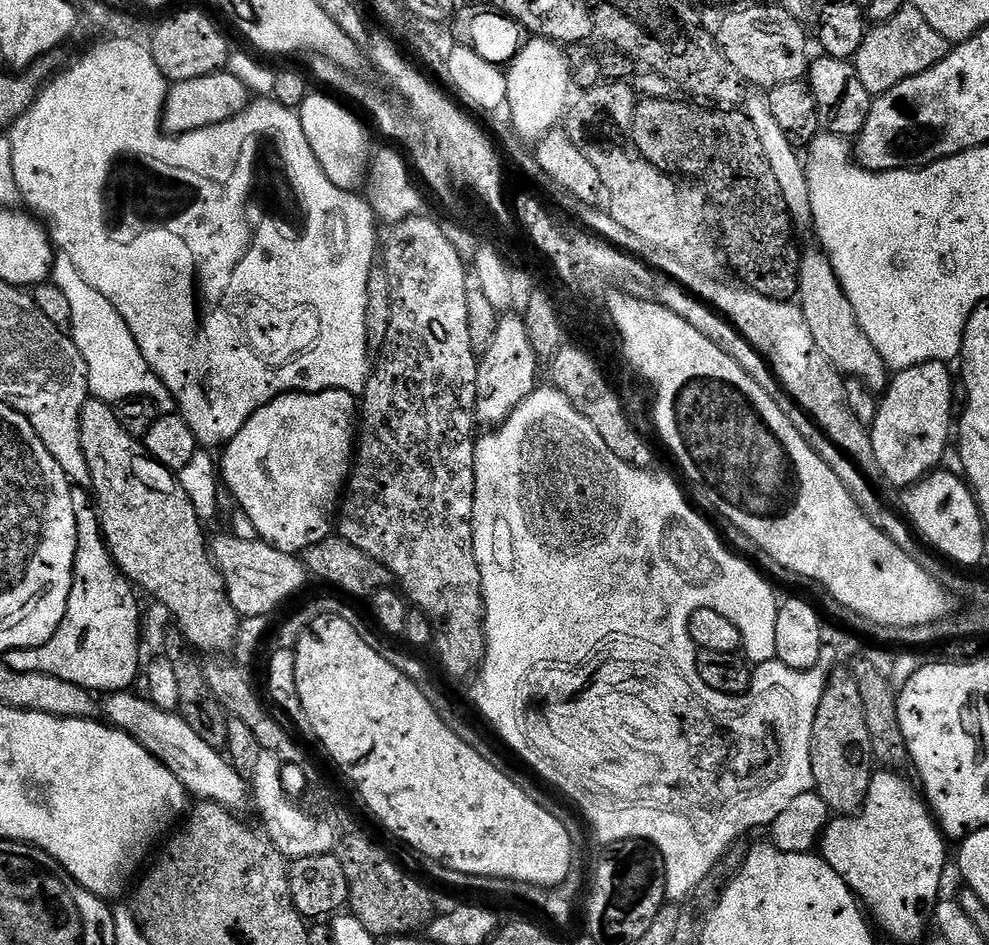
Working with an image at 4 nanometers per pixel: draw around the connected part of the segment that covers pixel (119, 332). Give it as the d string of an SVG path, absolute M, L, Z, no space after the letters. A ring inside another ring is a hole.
M59 251L53 257L50 280L58 286L58 290L62 290L62 294L66 294L66 299L70 302L72 315L70 335L88 367L89 393L95 399L104 400L113 406L126 398L143 396L145 400L153 400L156 403L157 413L175 413L176 400L143 358L142 351L139 350L138 343L130 332L130 327L121 314L118 314L118 310L86 282L77 266L73 265L69 255Z

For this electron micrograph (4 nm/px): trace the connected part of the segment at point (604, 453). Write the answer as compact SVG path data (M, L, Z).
M544 386L537 387L535 392L531 392L530 395L516 407L514 414L510 414L510 418L506 418L503 424L489 432L492 432L489 436L481 435L476 441L476 465L474 466L476 493L474 494L474 514L472 515L474 554L478 558L478 570L482 574L482 590L484 591L484 637L486 638L486 650L484 651L484 661L475 677L475 680L477 680L470 692L470 696L475 706L496 728L501 738L512 747L542 779L558 788L566 797L570 798L584 811L585 817L583 816L583 819L585 821L588 819L589 822L592 823L592 828L596 831L597 838L605 840L605 845L611 846L618 840L647 840L648 843L655 846L662 854L664 865L666 866L666 897L672 902L683 902L682 900L686 899L687 896L711 874L712 867L723 858L723 848L728 847L729 844L738 839L743 832L748 832L751 828L760 828L763 824L764 827L771 826L778 818L778 814L782 814L782 810L786 810L786 806L790 806L790 802L794 802L794 798L799 798L800 795L815 789L816 783L814 782L814 774L812 773L812 731L814 730L814 718L818 710L818 702L822 698L825 686L828 684L828 677L831 676L834 671L834 663L832 664L831 660L833 657L828 654L821 655L820 661L806 672L794 670L778 659L768 661L765 664L755 665L752 674L752 684L748 687L747 692L742 693L740 696L730 696L726 692L710 690L710 686L706 686L706 682L702 682L702 678L698 675L698 649L696 643L690 638L690 618L700 609L715 610L725 618L730 618L730 622L734 622L734 626L738 626L740 636L748 636L748 640L772 640L772 636L776 636L778 610L781 605L781 601L779 599L776 600L776 592L773 589L775 587L753 565L737 553L734 553L723 542L717 529L715 532L690 506L681 488L672 477L666 474L655 476L652 470L648 468L635 468L632 464L622 462L622 458L618 458L618 454L614 454L614 450L610 450L606 446L606 442L602 442L602 434L598 434L598 430L594 430L590 418L583 416L557 388L551 386L545 386L545 388Z

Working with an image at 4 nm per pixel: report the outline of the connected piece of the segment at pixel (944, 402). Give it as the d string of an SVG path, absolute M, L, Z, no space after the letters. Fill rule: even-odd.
M927 360L926 363L919 364L918 366L899 369L899 371L891 377L886 391L879 397L879 408L876 417L870 425L870 435L872 438L872 445L874 446L874 458L876 459L875 467L877 469L880 468L881 474L884 475L897 490L903 490L911 485L917 484L923 476L926 476L929 472L933 471L933 469L939 465L936 463L943 458L944 451L948 448L948 431L950 431L951 428L953 431L954 428L954 416L952 420L952 376L948 373L948 368L949 365L947 363L939 360Z

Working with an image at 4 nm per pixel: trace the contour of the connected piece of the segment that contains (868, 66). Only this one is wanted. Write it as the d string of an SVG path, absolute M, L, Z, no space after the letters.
M905 6L881 24L873 23L865 31L864 41L854 57L854 63L858 70L858 78L862 78L862 86L875 98L881 96L883 92L888 92L894 86L930 70L942 58L946 58L950 51L950 41L942 38L918 10L911 6Z

